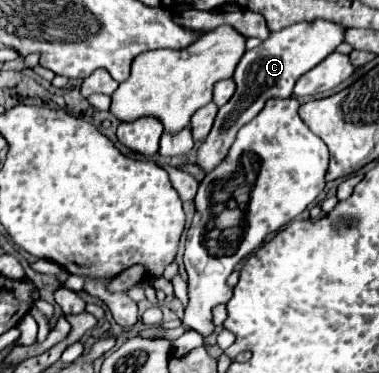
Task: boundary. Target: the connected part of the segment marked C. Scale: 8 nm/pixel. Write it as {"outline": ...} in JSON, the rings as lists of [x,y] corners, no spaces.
{"outline":[[[311,20],[311,22],[299,22],[283,28],[281,32],[273,32],[259,48],[247,50],[241,62],[237,64],[235,70],[235,84],[237,90],[233,98],[219,108],[213,130],[205,138],[205,142],[199,148],[199,166],[205,172],[211,172],[225,156],[227,150],[231,148],[237,132],[241,126],[245,126],[249,120],[253,120],[265,106],[267,100],[271,98],[289,98],[293,92],[295,82],[315,68],[319,62],[323,62],[335,48],[345,40],[345,30],[341,24],[329,22],[329,20]]]}

